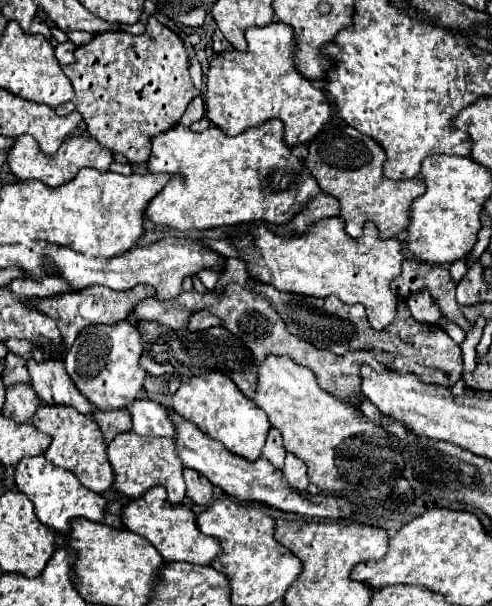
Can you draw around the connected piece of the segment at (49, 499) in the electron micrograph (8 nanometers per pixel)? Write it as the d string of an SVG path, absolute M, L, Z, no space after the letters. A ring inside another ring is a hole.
M32 456L32 458L22 458L16 464L16 488L18 492L26 494L30 498L30 502L34 504L34 512L36 518L58 532L68 532L68 522L72 518L88 518L94 522L100 522L104 518L104 508L106 508L106 500L100 494L94 494L92 490L84 488L76 476L64 468L54 466L52 462L48 462L44 456Z

